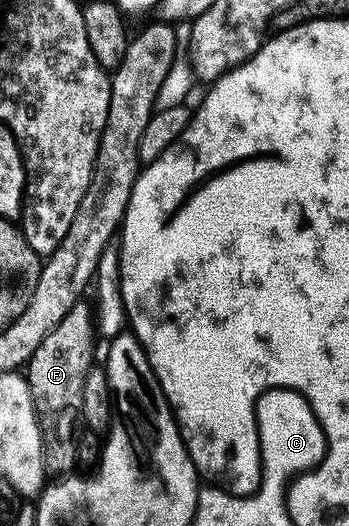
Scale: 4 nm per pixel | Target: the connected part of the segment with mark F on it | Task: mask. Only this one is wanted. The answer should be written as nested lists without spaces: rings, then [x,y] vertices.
[[[82,301],[73,303],[68,313],[50,328],[24,371],[42,438],[42,464],[50,477],[69,476],[73,472],[70,470],[80,463],[78,427],[82,423],[84,381],[92,366],[90,357],[94,353],[94,337],[96,339],[95,326],[90,325],[90,311],[84,304]]]

